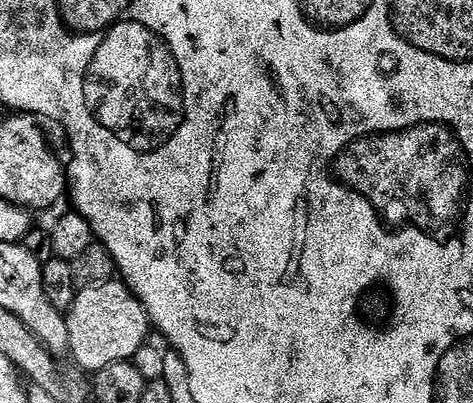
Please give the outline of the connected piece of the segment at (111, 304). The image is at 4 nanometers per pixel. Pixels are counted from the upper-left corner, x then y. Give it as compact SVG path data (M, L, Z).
M117 280L102 288L86 288L75 295L72 307L66 310L70 358L84 372L110 368L110 364L133 361L139 349L149 341L150 323L144 305L132 295L132 291Z

